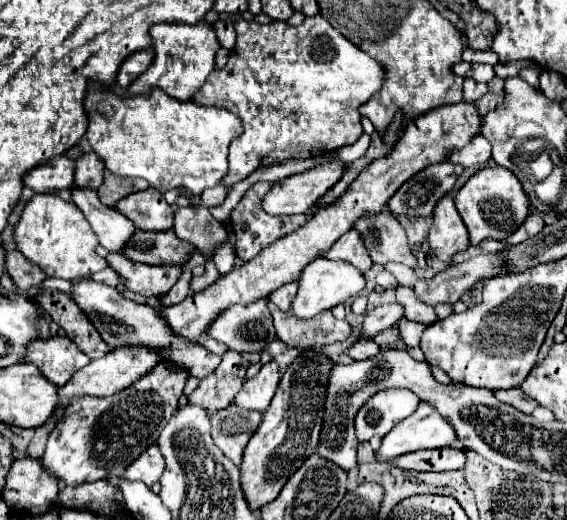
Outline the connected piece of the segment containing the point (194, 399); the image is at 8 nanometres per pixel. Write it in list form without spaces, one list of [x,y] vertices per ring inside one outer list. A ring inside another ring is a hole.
[[[227,351],[221,357],[221,363],[215,373],[199,381],[197,389],[189,395],[189,403],[203,407],[207,413],[225,409],[243,385],[243,379],[237,377],[237,365],[241,363],[241,357],[243,355],[237,351]]]

